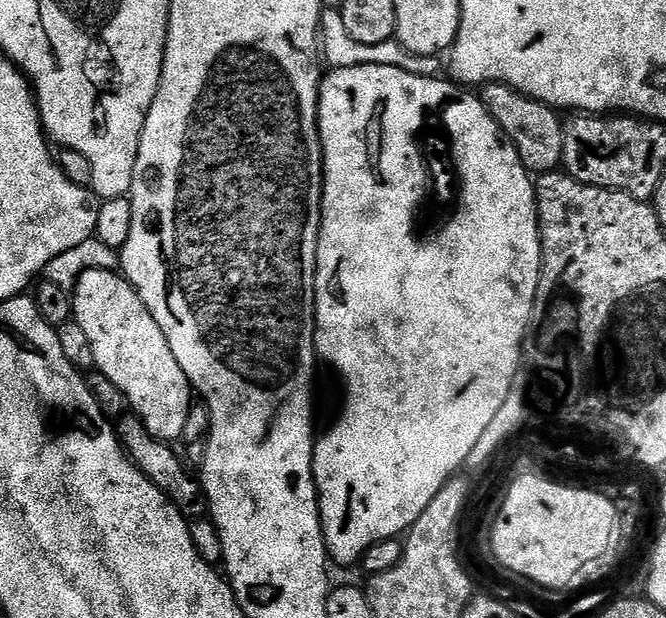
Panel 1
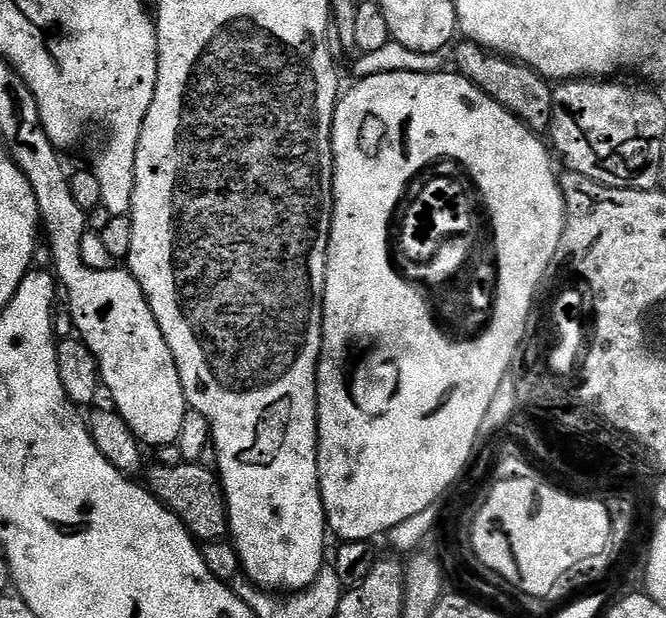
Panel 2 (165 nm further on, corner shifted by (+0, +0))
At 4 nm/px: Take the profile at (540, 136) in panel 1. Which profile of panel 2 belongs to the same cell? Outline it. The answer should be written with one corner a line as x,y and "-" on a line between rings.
465,39
464,44
455,45
456,53
452,60
455,71
465,76
482,94
494,98
498,106
502,106
514,118
518,118
531,132
544,134
550,126
550,114
552,113
552,90
553,85
539,76
533,68
525,64
517,64
509,60
507,56
500,56
496,52
489,52
488,49
476,44
473,40

